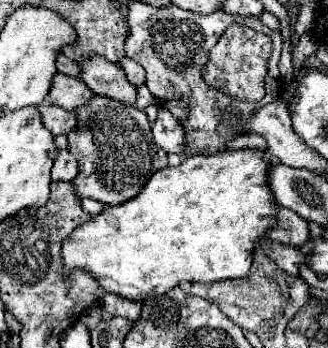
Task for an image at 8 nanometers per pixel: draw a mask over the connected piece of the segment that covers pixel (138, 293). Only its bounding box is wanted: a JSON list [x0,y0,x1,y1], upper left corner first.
[61,150,275,302]

